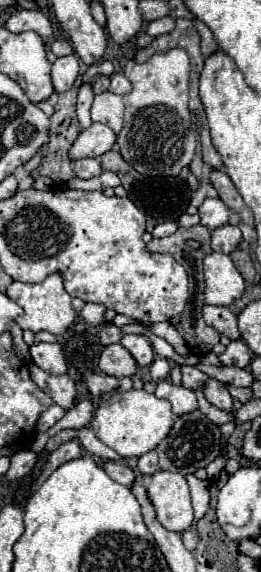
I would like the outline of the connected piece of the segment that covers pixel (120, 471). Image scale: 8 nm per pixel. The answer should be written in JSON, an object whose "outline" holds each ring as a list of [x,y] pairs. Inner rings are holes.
{"outline":[[[101,460],[99,462],[99,466],[107,472],[107,476],[109,478],[113,478],[115,482],[119,482],[119,484],[123,484],[123,486],[131,486],[131,482],[133,482],[133,478],[135,478],[135,472],[129,468],[129,466],[125,466],[123,462],[115,462],[115,460]]]}

